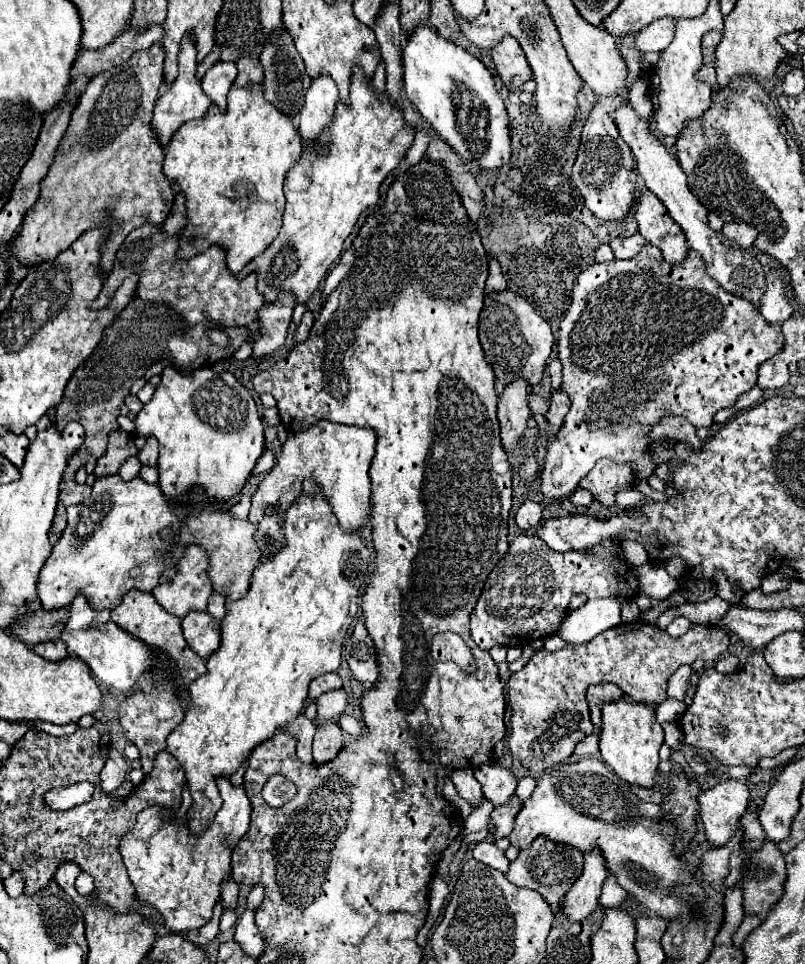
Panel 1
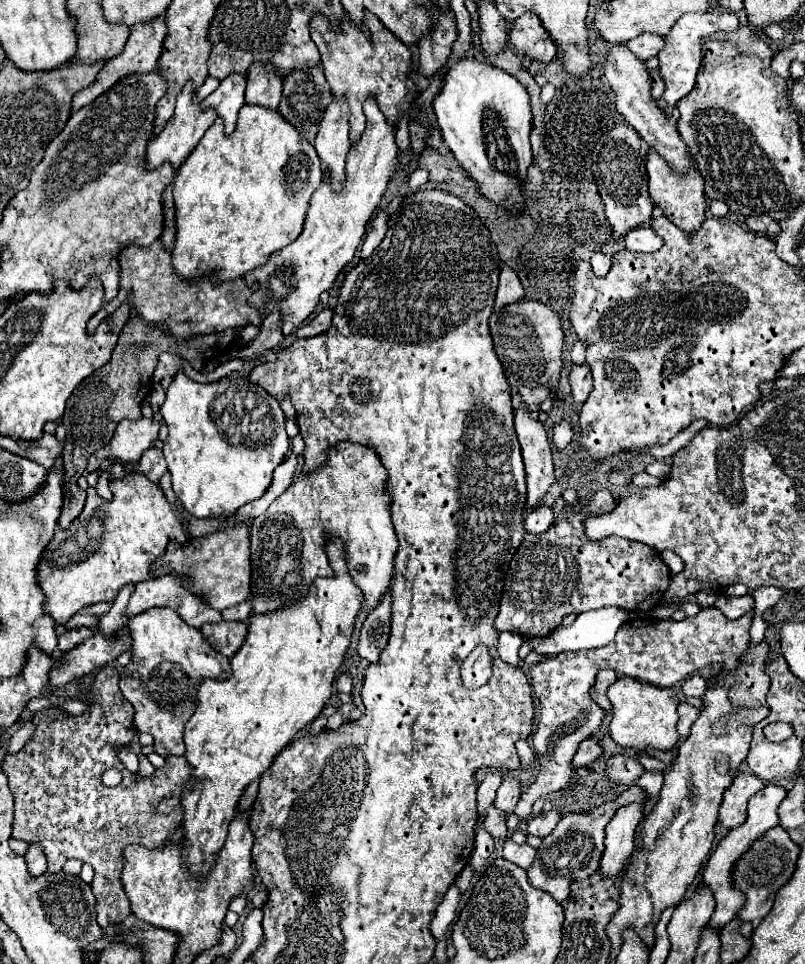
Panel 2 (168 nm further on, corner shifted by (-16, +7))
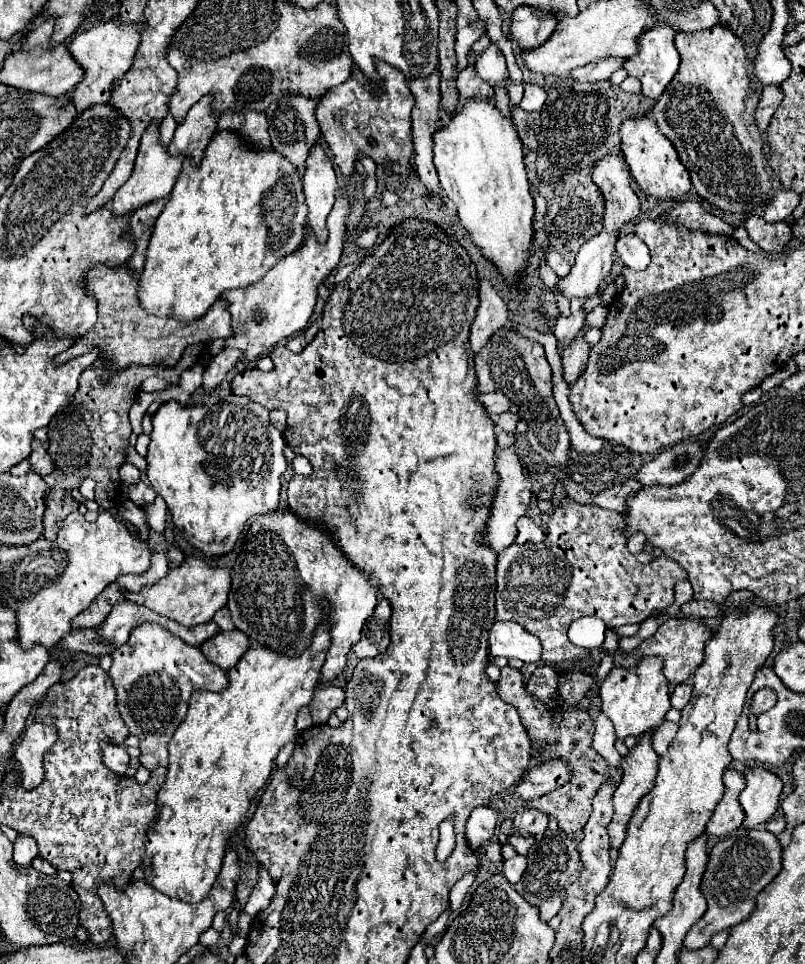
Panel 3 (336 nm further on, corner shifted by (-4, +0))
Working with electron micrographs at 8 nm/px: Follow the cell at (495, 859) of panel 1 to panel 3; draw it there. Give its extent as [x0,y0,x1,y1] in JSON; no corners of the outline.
[502,856,526,884]

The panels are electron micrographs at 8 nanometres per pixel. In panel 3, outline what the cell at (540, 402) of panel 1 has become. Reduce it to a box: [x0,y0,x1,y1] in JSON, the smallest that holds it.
[476,392,510,416]

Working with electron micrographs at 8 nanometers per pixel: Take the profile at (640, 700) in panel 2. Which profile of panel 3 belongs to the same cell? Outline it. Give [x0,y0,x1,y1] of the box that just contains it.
[600,656,670,736]

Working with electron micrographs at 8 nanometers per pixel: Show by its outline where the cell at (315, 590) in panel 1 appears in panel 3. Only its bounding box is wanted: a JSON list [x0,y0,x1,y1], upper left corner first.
[142,624,328,902]

